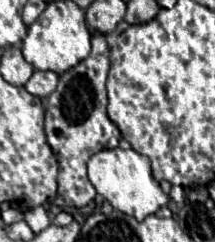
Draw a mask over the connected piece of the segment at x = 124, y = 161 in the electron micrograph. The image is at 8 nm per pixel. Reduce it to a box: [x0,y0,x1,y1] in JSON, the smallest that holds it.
[88,149,170,221]

